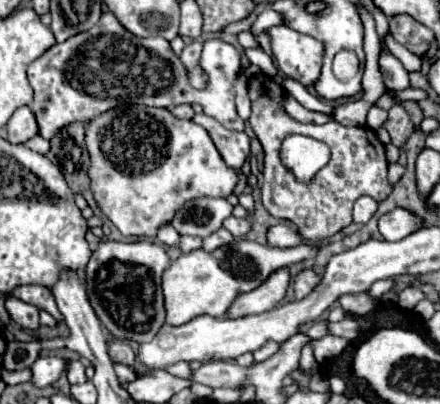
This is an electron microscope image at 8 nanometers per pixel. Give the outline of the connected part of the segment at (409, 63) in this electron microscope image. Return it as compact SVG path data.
M390 34L386 36L386 44L388 44L390 52L404 64L404 68L406 68L408 72L412 72L412 70L420 70L420 56L408 52L408 50L406 50L404 46L400 46Z

